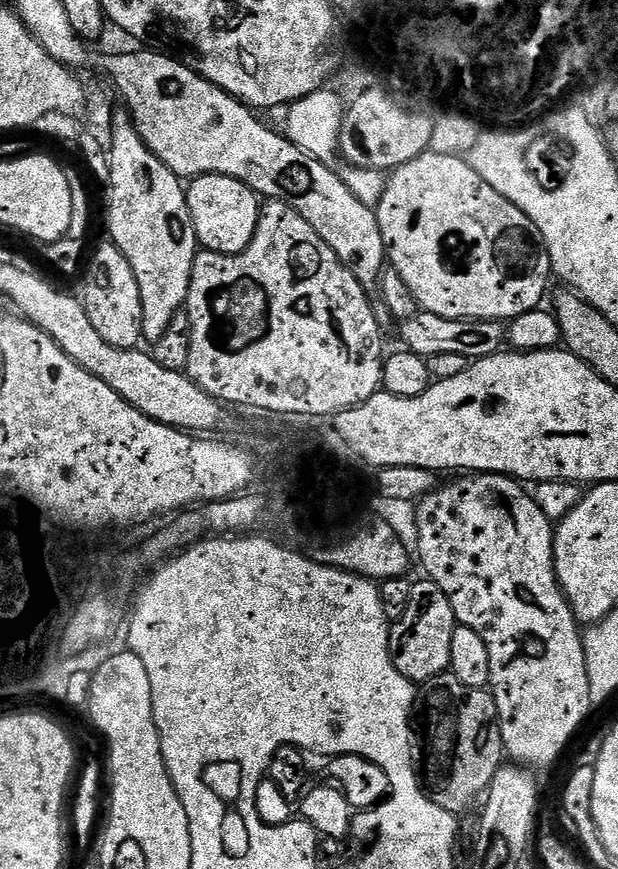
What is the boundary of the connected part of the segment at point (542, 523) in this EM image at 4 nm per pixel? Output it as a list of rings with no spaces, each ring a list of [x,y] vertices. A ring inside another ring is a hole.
[[[464,474],[461,480],[441,483],[415,505],[420,531],[423,575],[450,598],[459,627],[474,630],[490,654],[488,688],[496,699],[496,714],[504,751],[517,765],[548,768],[564,752],[572,735],[594,708],[586,670],[581,625],[564,599],[552,557],[553,521],[538,506],[535,495],[511,476]]]

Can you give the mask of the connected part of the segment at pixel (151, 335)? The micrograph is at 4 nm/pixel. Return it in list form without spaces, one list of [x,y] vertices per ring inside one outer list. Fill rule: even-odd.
[[[126,108],[115,109],[109,117],[110,146],[108,142],[108,157],[110,161],[110,176],[108,186],[111,186],[110,208],[108,210],[108,230],[111,243],[114,243],[125,254],[130,262],[134,276],[138,279],[138,290],[142,299],[142,338],[150,344],[166,332],[170,322],[187,303],[189,280],[192,277],[193,262],[196,260],[198,241],[190,218],[187,191],[181,177],[169,170],[166,165],[148,148],[137,130],[131,111]]]

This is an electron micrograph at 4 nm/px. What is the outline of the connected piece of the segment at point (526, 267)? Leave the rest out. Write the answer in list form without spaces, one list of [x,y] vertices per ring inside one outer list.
[[[429,150],[421,153],[413,161],[406,162],[387,177],[384,193],[379,204],[375,205],[374,211],[378,218],[378,226],[382,230],[387,263],[394,270],[398,270],[398,274],[402,274],[402,282],[406,282],[406,286],[410,286],[410,294],[414,294],[417,305],[423,311],[455,320],[511,322],[517,320],[522,314],[535,312],[541,307],[540,299],[543,298],[544,291],[548,288],[548,279],[553,279],[554,276],[552,259],[546,250],[546,242],[542,238],[538,226],[534,226],[532,219],[526,214],[522,214],[522,210],[518,210],[518,206],[514,206],[514,202],[502,198],[502,194],[498,194],[498,190],[494,190],[494,186],[490,186],[490,182],[482,179],[469,166],[467,159],[461,158],[459,155],[434,153]]]

